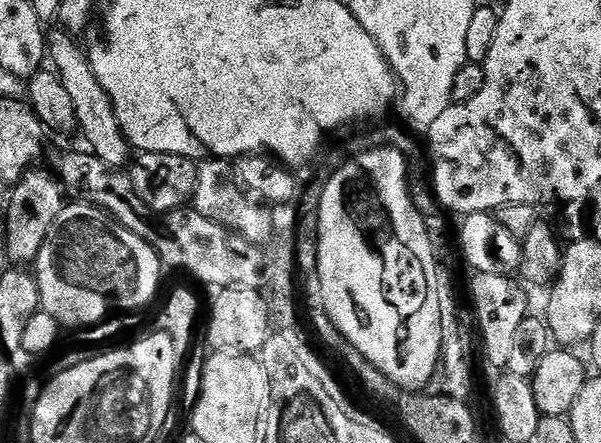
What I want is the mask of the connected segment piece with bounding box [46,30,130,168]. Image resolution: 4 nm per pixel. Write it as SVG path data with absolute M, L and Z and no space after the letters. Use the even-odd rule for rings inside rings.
M63 30L49 31L46 36L46 56L51 67L59 76L62 86L70 93L74 102L74 114L78 125L79 135L84 135L84 140L89 144L91 155L96 156L102 162L106 162L111 168L120 168L127 165L130 160L130 145L122 134L122 128L118 118L114 114L114 108L106 90L98 82L94 70L88 61L87 51L82 47L75 35Z

